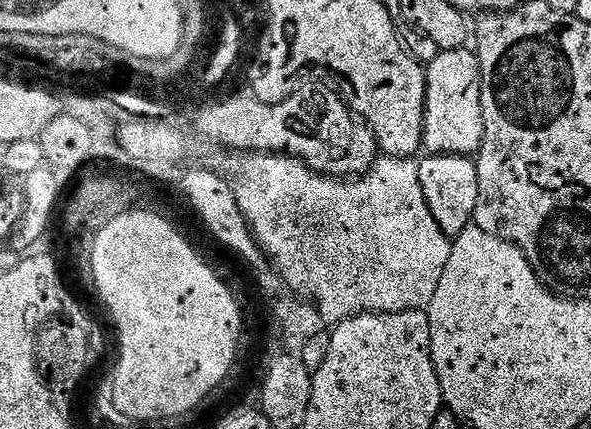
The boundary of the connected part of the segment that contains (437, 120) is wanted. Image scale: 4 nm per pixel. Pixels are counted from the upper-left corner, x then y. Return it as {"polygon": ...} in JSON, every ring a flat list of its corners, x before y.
{"polygon":[[459,47,435,52,426,70,426,114,422,144,431,154,477,154,484,139,482,72,473,48]]}

